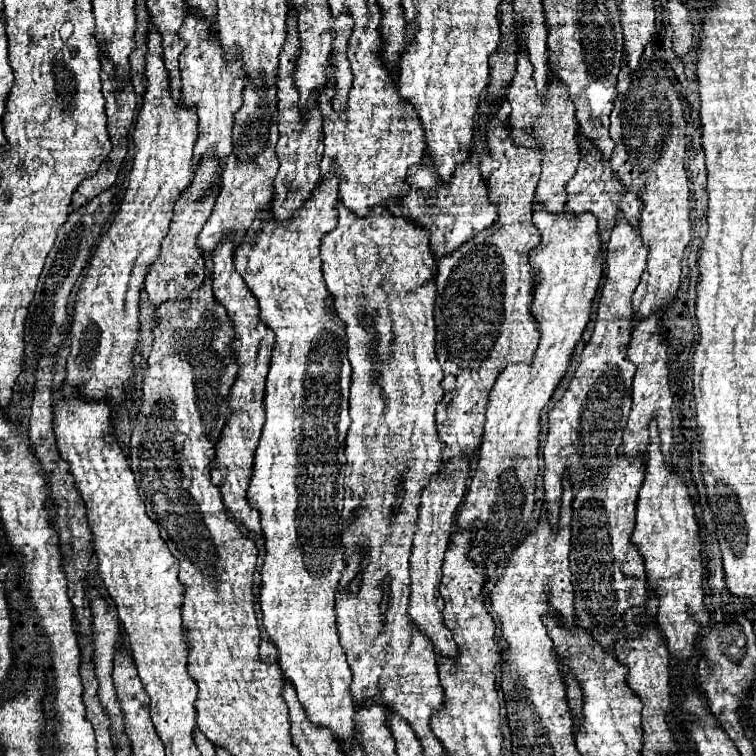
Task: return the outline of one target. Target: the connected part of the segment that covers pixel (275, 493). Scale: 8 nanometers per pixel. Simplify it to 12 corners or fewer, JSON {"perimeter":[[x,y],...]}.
{"perimeter":[[327,175],[235,267],[275,347],[247,501],[307,717],[353,739],[335,625],[351,365]]}

